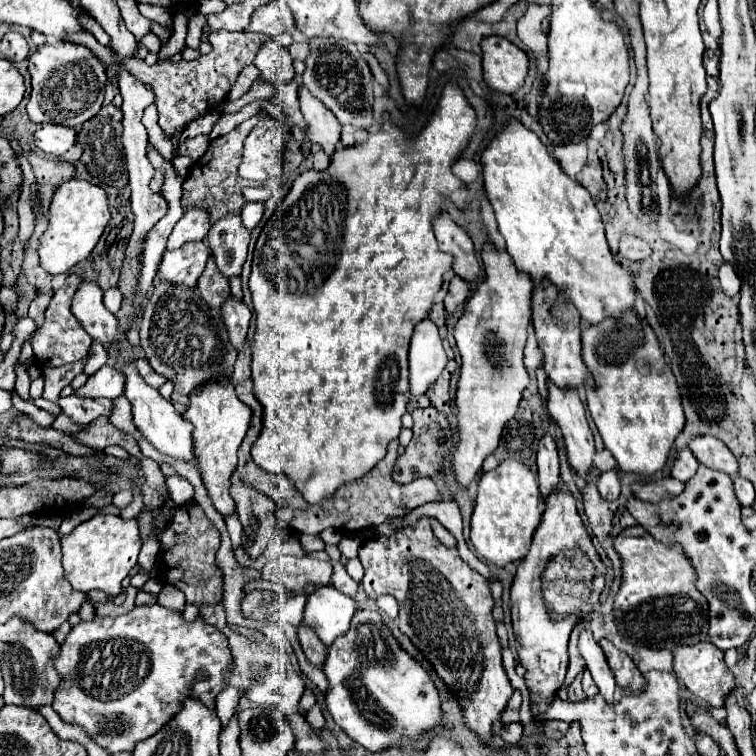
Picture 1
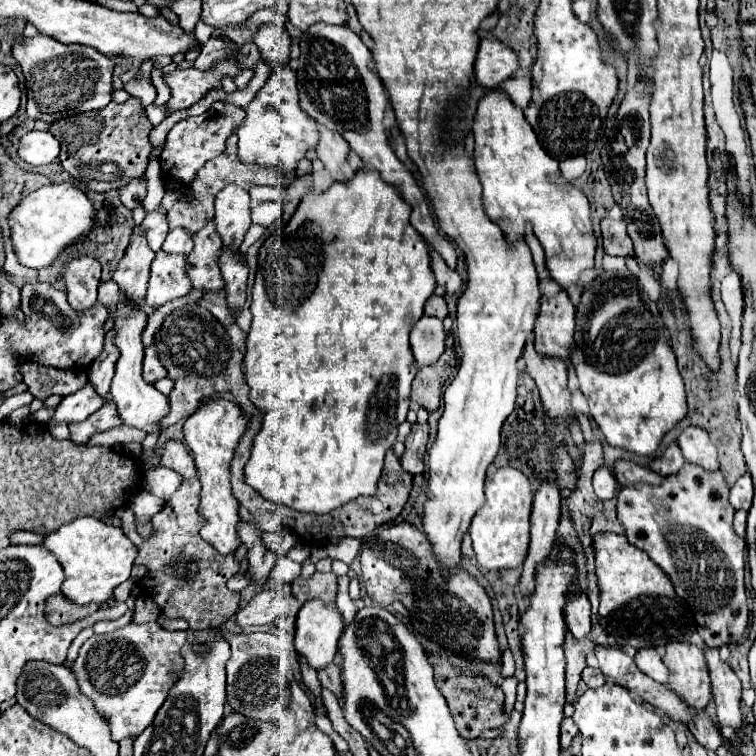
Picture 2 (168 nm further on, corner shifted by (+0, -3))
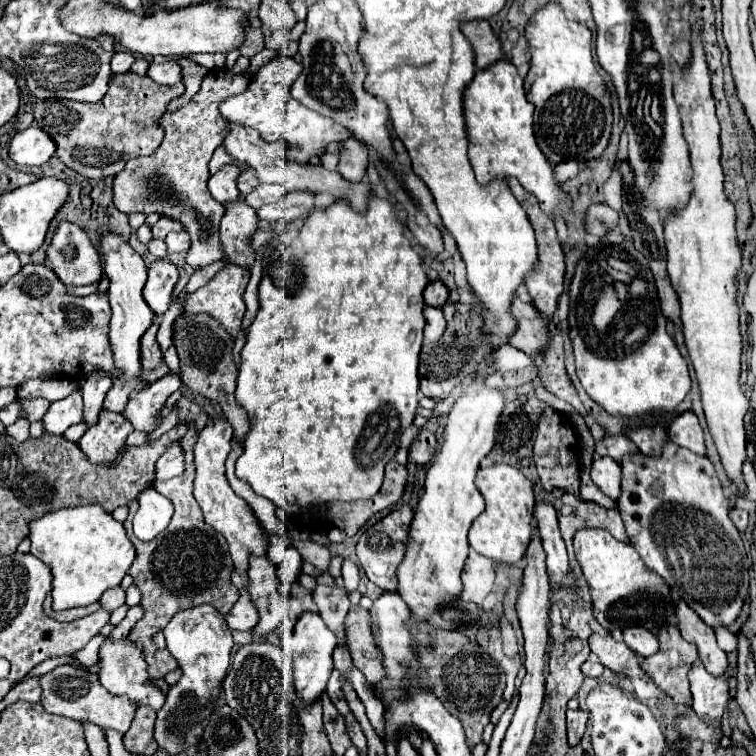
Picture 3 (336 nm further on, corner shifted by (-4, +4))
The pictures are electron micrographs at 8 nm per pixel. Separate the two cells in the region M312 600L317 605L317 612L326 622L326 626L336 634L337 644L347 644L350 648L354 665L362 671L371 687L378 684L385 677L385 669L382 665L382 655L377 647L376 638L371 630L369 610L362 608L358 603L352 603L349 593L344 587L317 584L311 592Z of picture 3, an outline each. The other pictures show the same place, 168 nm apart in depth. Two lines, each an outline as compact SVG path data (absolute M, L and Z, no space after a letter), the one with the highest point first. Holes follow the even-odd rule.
M317 584L311 592L311 597L326 626L336 634L337 644L345 644L345 617L352 604L348 591L336 584L332 587Z
M352 603L345 617L345 632L354 665L362 671L371 687L385 677L382 655L371 630L369 610Z

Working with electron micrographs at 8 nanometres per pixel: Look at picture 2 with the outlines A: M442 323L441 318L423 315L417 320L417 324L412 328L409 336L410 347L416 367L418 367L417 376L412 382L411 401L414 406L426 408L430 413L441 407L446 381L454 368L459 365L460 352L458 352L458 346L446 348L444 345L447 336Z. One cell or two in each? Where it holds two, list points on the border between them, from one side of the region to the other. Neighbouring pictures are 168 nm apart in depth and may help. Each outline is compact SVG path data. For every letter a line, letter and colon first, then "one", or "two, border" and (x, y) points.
A: two, border (445, 347), (433, 363), (418, 368)

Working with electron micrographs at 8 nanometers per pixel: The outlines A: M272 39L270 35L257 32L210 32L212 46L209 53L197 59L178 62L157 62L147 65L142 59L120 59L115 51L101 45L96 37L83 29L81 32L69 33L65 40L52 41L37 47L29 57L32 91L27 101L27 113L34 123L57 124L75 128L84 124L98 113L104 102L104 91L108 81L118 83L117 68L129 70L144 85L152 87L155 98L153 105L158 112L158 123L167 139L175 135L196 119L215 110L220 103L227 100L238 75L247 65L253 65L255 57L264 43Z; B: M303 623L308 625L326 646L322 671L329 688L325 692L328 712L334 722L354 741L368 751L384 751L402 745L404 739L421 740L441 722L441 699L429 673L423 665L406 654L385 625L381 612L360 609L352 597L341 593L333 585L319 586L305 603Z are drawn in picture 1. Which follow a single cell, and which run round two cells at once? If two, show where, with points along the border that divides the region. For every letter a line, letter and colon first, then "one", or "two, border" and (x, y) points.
A: two, border (64, 40), (84, 45), (102, 63), (106, 76), (109, 79)
B: two, border (361, 609), (351, 618), (349, 629), (337, 636), (327, 646)

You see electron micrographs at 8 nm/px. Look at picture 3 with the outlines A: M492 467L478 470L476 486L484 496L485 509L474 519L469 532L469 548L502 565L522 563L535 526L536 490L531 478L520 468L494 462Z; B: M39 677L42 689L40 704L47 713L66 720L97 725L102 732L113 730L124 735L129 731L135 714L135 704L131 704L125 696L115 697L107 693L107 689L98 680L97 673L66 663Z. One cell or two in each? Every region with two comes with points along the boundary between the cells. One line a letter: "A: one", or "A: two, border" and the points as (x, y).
A: one
B: one

